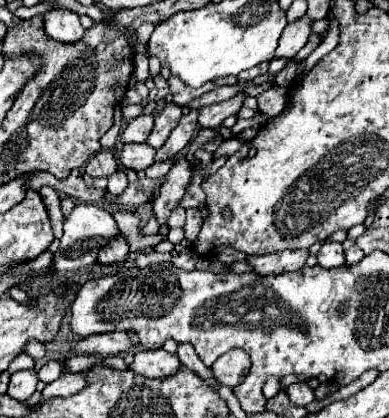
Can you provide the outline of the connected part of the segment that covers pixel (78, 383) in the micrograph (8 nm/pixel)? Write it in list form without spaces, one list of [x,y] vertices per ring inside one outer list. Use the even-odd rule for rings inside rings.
[[[82,372],[60,376],[56,382],[48,384],[48,386],[42,390],[40,402],[46,402],[46,400],[50,400],[50,398],[58,398],[58,396],[70,396],[70,394],[78,392],[80,388],[84,388],[84,384],[86,384],[86,380],[84,380],[84,374],[82,374]]]

